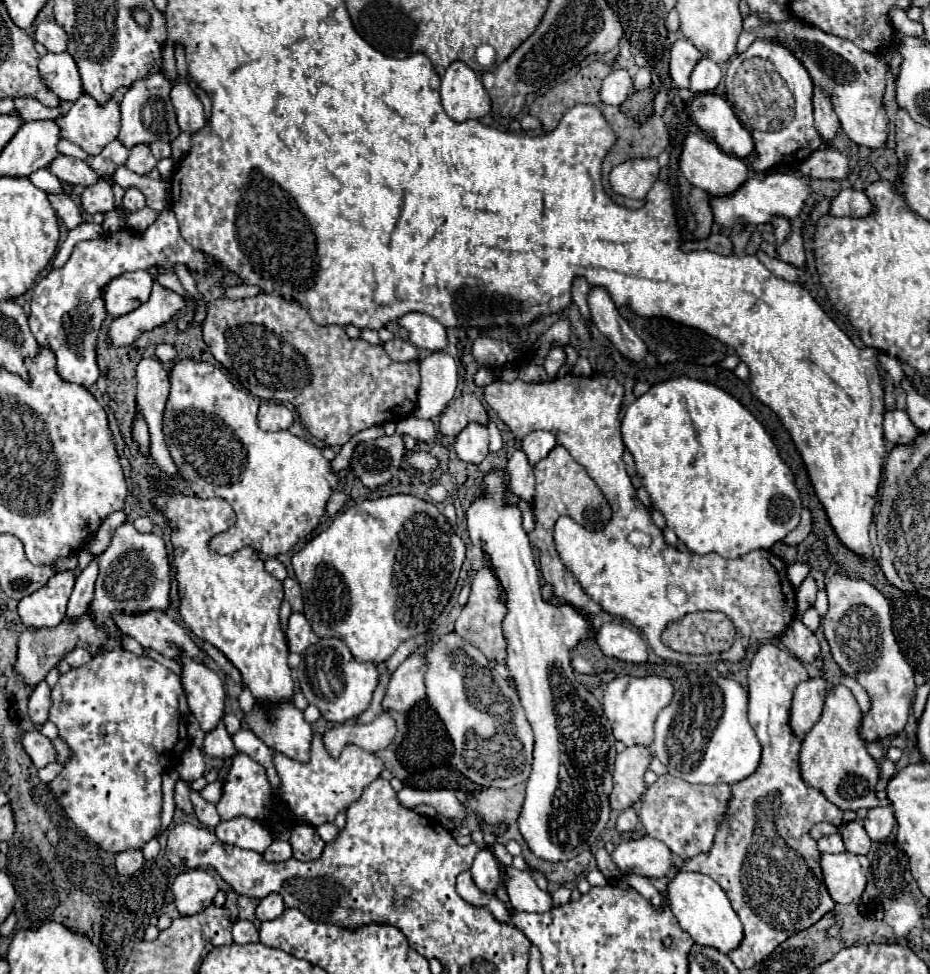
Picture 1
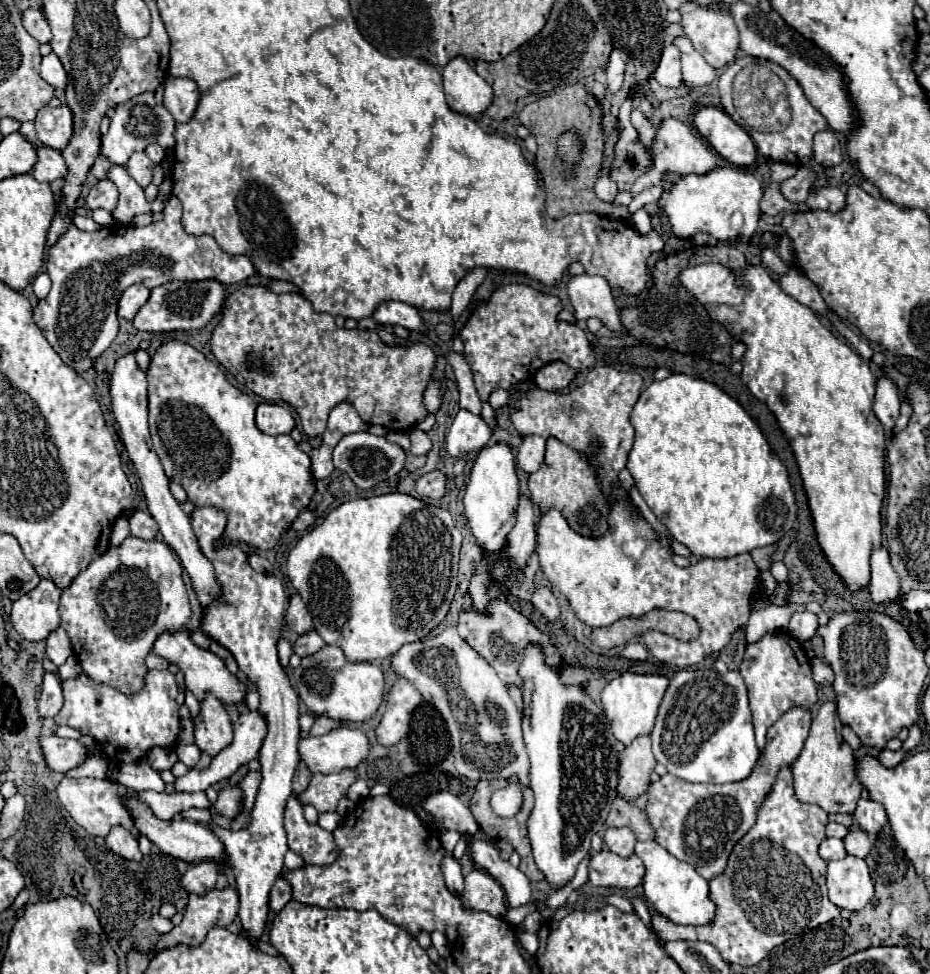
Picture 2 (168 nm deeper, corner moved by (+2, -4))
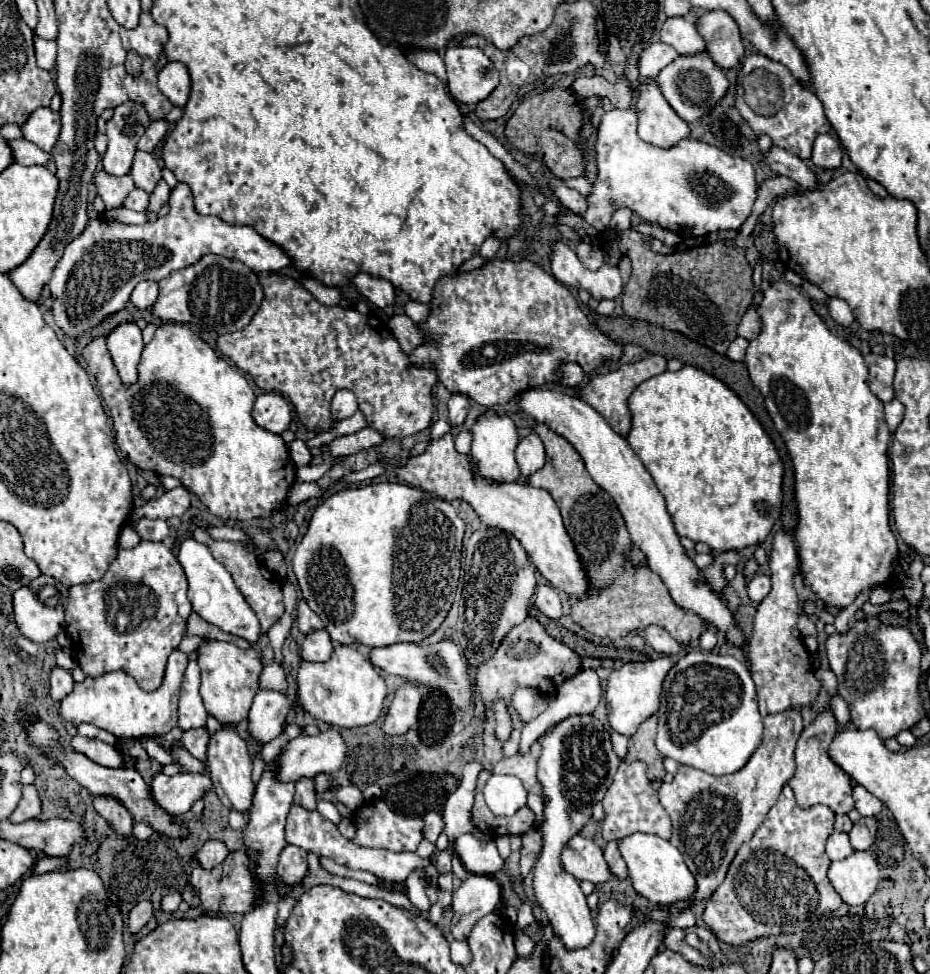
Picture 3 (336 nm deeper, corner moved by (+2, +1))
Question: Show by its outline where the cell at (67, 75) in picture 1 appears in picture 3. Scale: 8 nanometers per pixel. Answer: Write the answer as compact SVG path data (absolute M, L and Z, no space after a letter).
M35 36L35 54L37 54L37 66L43 70L53 70L55 68L55 56L57 56L57 44L37 38Z

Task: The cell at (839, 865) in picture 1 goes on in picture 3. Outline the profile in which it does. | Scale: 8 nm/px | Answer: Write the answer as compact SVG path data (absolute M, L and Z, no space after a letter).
M853 852L839 862L831 862L829 880L845 904L857 906L869 900L881 876L871 852Z

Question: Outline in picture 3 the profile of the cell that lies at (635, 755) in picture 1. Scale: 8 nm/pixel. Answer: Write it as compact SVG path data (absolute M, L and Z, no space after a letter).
M651 716L629 738L629 752L625 756L625 762L635 762L635 760L645 762L647 778L659 784L665 774L665 768L663 768L663 756L655 748L655 732L657 732L657 718Z

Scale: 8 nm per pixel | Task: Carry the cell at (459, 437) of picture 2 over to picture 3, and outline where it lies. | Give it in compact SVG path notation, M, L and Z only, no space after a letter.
M453 394L453 398L449 400L449 422L451 422L451 426L461 428L465 424L469 410L471 410L469 398L463 394Z

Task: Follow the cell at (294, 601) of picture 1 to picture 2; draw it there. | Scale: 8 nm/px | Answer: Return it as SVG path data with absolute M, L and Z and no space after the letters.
M293 595L291 601L289 601L289 609L287 609L287 615L285 615L285 621L289 625L289 629L293 629L295 633L299 635L305 635L309 631L313 631L313 621L311 621L311 615L305 607L305 603L301 601L299 595Z

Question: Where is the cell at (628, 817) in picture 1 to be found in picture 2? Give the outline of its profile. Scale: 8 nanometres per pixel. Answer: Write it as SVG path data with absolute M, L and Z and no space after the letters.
M611 827L605 831L603 841L605 841L609 851L613 851L621 857L631 857L637 839L635 839L635 835L631 835L631 831L627 831L627 827L621 827L621 829Z

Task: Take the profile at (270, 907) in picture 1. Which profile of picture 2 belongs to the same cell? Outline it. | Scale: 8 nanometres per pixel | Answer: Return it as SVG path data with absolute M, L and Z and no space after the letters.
M277 877L273 889L271 889L271 909L281 911L291 901L291 885L285 877Z

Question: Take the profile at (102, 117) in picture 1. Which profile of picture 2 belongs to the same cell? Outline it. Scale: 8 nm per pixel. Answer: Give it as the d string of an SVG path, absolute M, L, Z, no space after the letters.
M59 105L55 109L53 107L39 109L35 117L35 129L37 129L39 141L45 147L61 151L69 143L71 131L73 131L73 119L71 119L69 107Z

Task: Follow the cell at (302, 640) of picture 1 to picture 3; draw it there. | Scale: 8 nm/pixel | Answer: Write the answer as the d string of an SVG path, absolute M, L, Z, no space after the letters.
M315 630L307 634L301 642L301 658L309 662L325 662L329 660L333 650L333 642L325 630Z

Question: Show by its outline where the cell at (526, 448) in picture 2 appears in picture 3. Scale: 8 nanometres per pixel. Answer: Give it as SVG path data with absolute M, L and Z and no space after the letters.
M531 432L529 436L525 436L519 446L517 446L517 464L521 470L521 476L527 478L531 474L535 474L537 470L543 468L545 464L545 448L541 438Z

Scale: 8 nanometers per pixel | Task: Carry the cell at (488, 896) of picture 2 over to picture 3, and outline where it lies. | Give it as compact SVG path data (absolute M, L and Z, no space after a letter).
M467 874L467 878L453 892L453 920L451 934L455 940L465 940L473 924L485 914L493 912L501 902L501 886L493 876Z

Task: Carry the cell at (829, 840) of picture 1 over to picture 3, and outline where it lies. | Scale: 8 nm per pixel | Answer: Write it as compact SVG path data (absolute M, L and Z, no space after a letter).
M833 832L827 838L827 856L831 860L843 860L853 852L851 844L849 844L849 836L843 832Z

